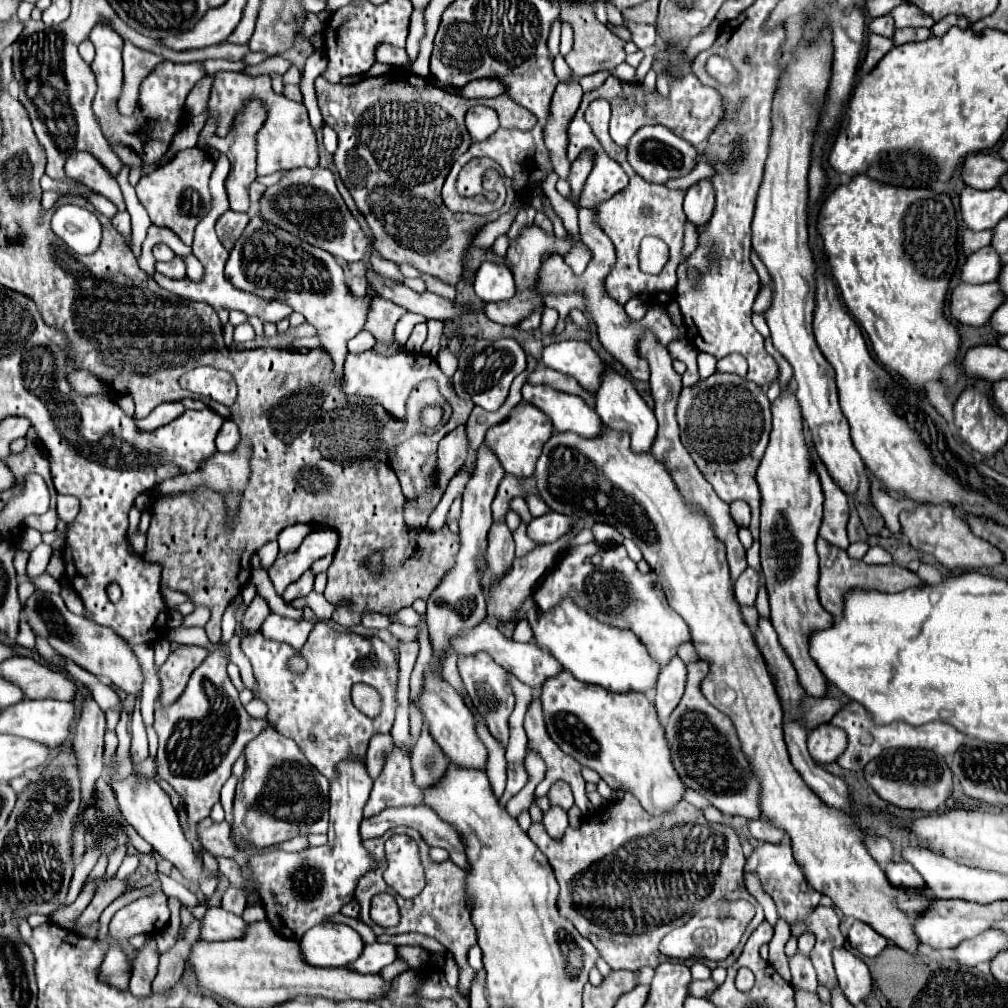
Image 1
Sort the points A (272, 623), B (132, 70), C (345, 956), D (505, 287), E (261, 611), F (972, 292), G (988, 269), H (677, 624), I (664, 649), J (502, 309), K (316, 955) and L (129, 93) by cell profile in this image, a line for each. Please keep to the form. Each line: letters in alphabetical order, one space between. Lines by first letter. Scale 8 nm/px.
A
B L
C K
D
E
F
G
H I
J

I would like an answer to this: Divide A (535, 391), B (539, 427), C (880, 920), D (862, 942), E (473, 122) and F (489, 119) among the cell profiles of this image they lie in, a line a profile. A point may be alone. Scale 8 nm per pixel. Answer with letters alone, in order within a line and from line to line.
A
B
C
D
E F

